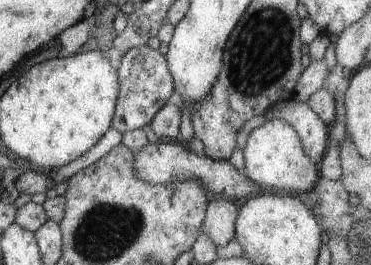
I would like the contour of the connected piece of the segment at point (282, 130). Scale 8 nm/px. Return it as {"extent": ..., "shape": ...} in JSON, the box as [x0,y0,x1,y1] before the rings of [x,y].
{"extent":[244,120,320,195],"shape":[[[267,120],[255,128],[248,136],[244,152],[244,174],[253,183],[271,189],[271,192],[305,195],[316,184],[320,174],[319,164],[315,163],[304,150],[299,134],[285,120]]]}

